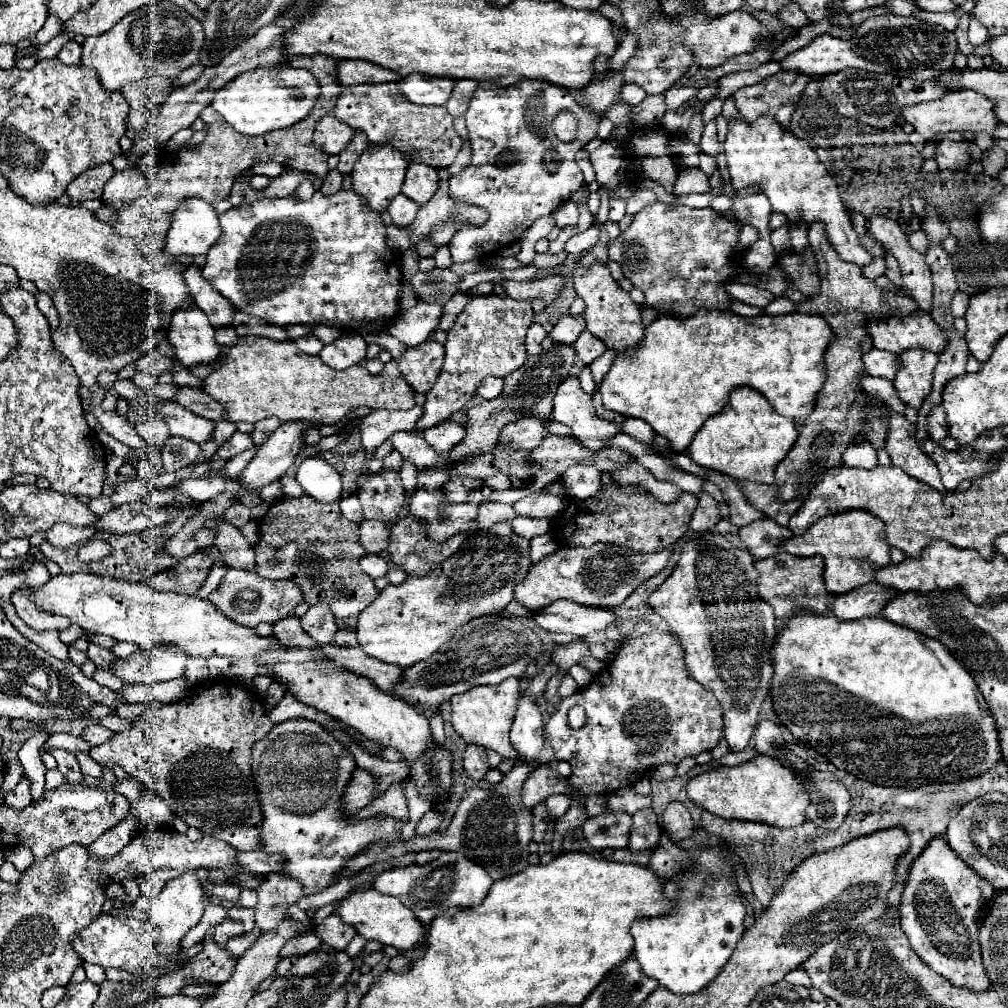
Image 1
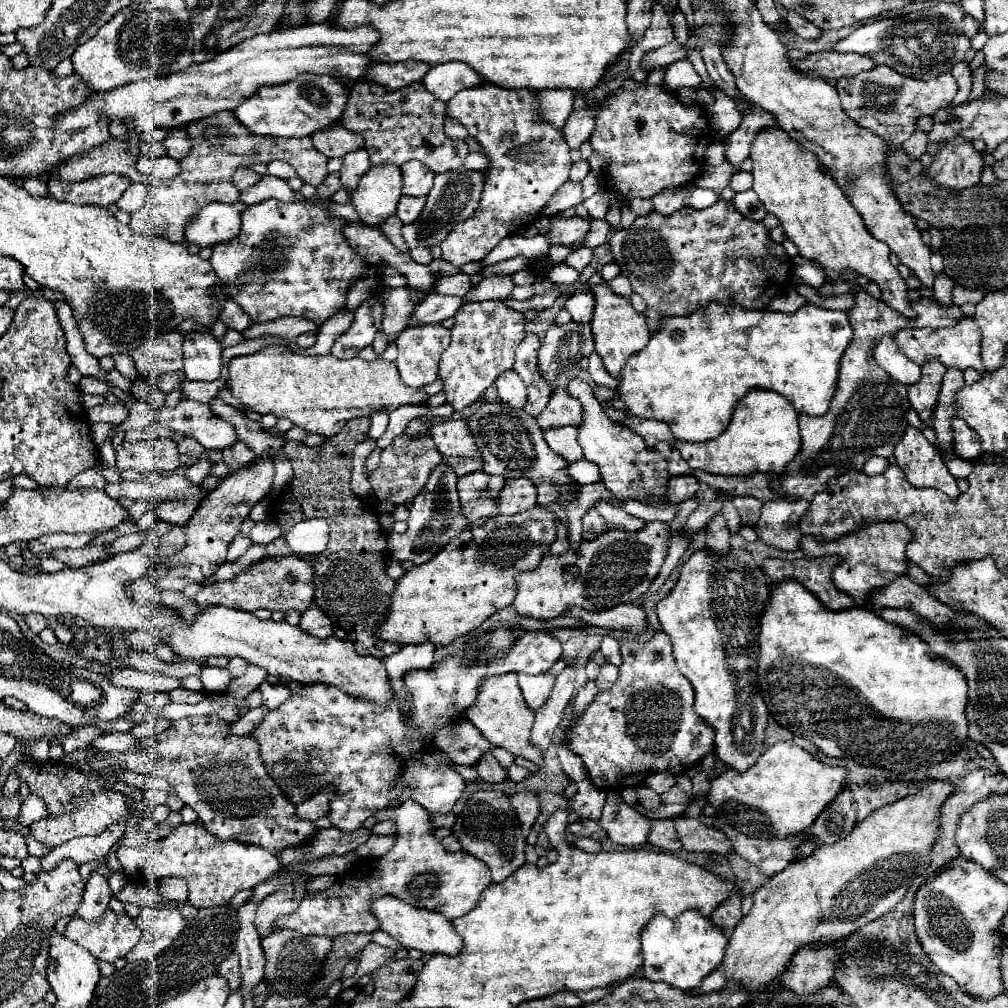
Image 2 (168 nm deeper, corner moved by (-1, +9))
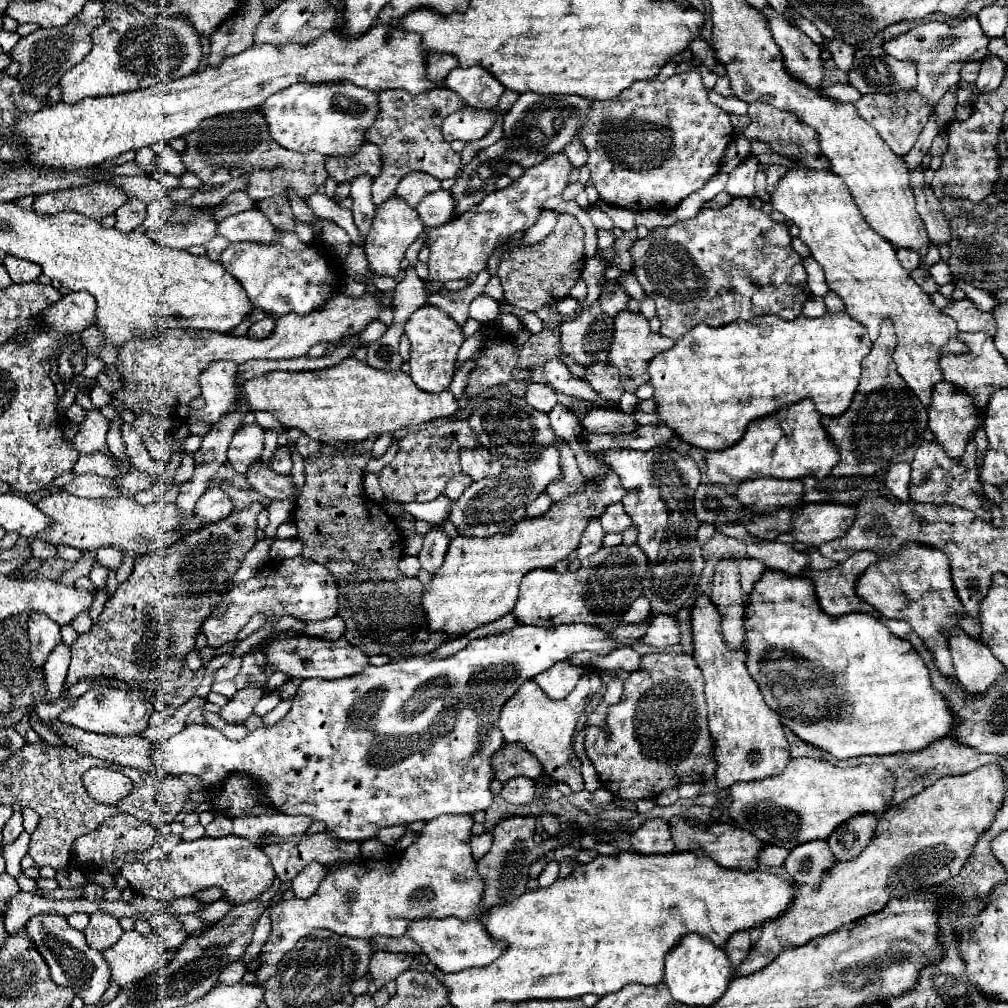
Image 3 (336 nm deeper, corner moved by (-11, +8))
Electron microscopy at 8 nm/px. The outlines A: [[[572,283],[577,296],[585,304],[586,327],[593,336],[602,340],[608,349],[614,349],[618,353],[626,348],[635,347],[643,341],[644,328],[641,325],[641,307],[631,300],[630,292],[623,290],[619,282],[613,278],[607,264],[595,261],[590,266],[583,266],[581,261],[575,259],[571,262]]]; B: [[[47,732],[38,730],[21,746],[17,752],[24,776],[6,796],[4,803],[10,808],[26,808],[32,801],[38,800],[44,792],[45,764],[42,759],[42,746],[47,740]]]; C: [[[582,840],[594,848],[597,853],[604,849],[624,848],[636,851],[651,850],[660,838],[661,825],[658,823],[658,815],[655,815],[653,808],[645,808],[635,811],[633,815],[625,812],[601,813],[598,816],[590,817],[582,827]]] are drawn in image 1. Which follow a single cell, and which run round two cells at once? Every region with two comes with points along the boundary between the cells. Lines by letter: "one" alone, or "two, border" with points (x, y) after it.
A: one
B: two, border (24, 776), (30, 780), (32, 800)
C: two, border (632, 815), (628, 831), (628, 847)

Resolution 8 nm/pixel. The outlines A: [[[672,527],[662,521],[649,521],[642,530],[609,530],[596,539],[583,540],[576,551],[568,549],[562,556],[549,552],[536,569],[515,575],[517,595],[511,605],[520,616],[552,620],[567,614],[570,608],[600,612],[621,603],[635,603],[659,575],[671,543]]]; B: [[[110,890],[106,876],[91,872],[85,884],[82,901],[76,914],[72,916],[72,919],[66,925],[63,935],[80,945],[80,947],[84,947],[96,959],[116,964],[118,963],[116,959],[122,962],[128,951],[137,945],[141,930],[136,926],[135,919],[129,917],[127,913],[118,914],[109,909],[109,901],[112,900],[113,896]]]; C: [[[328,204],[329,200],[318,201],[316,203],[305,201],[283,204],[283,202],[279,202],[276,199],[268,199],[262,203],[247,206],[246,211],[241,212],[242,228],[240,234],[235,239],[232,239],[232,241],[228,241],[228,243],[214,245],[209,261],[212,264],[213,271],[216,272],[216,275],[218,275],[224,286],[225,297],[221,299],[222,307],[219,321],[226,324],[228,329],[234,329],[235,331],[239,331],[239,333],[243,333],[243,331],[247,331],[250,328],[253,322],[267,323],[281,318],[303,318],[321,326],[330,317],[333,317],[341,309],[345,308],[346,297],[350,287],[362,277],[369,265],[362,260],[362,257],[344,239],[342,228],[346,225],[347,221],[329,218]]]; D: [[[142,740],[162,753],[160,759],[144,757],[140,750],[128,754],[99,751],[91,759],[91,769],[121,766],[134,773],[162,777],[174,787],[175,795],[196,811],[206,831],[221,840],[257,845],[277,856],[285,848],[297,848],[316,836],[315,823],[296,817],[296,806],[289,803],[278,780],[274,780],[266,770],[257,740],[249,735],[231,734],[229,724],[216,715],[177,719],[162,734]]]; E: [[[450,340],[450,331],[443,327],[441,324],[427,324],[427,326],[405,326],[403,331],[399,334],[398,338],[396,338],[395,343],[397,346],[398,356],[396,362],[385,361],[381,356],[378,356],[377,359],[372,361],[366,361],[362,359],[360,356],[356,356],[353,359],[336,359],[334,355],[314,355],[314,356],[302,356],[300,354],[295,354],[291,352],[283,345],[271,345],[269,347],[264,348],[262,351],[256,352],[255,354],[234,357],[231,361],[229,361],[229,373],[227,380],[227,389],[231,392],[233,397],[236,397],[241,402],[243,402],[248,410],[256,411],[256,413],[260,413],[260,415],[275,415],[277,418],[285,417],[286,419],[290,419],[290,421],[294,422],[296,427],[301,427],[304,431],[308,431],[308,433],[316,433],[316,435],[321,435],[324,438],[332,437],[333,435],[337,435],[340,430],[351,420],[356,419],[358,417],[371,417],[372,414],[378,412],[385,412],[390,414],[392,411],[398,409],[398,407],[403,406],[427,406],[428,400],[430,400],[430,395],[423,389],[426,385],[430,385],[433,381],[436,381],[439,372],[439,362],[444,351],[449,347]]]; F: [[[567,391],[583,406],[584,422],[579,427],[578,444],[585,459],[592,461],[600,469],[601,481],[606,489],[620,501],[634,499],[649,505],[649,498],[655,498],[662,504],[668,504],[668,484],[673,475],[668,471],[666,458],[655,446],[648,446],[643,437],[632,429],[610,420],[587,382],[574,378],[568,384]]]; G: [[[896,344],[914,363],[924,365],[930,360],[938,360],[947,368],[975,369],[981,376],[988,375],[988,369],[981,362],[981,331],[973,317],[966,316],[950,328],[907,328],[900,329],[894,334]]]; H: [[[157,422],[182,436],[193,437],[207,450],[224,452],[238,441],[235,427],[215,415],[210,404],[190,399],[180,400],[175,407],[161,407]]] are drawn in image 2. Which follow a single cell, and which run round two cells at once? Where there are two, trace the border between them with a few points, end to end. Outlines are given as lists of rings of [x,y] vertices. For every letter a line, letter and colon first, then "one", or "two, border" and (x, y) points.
A: one
B: two, border (108, 909), (97, 920), (88, 921), (76, 914)
C: two, border (225, 296), (227, 295), (231, 298), (253, 321)
D: one
E: two, border (395, 362), (398, 374), (405, 384), (422, 388)
F: one
G: one
H: one

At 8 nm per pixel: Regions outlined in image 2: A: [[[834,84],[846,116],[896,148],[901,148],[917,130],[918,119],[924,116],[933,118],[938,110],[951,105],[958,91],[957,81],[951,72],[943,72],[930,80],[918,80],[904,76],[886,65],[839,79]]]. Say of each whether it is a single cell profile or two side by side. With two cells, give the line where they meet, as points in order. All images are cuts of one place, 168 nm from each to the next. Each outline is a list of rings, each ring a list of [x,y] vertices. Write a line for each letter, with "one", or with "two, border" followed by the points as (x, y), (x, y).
A: one

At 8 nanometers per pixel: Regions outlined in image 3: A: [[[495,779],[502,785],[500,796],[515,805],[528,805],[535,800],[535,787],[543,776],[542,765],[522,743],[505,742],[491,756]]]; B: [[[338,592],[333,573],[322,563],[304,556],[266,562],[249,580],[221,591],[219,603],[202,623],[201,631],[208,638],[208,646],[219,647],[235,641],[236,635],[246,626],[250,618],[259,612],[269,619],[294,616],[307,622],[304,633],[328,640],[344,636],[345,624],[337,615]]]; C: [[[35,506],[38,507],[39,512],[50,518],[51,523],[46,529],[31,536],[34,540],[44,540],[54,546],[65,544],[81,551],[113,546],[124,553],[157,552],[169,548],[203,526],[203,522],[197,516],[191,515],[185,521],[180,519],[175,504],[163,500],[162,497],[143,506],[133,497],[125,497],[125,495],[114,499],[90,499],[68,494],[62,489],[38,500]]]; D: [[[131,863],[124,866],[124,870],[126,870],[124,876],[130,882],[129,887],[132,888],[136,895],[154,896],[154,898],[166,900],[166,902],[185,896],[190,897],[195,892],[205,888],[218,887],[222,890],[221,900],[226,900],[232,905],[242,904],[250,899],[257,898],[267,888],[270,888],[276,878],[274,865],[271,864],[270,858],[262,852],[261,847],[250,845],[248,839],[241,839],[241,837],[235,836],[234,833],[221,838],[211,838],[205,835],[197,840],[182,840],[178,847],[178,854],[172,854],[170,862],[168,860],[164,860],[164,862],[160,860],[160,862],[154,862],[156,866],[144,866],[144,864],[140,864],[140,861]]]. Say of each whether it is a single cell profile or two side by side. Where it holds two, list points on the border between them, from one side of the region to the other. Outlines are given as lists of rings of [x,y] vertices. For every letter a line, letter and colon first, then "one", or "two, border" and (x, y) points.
A: two, border (535, 782), (525, 775), (516, 775), (509, 777), (503, 783)
B: two, border (337, 615), (321, 620), (311, 620), (307, 623)
C: one
D: one

